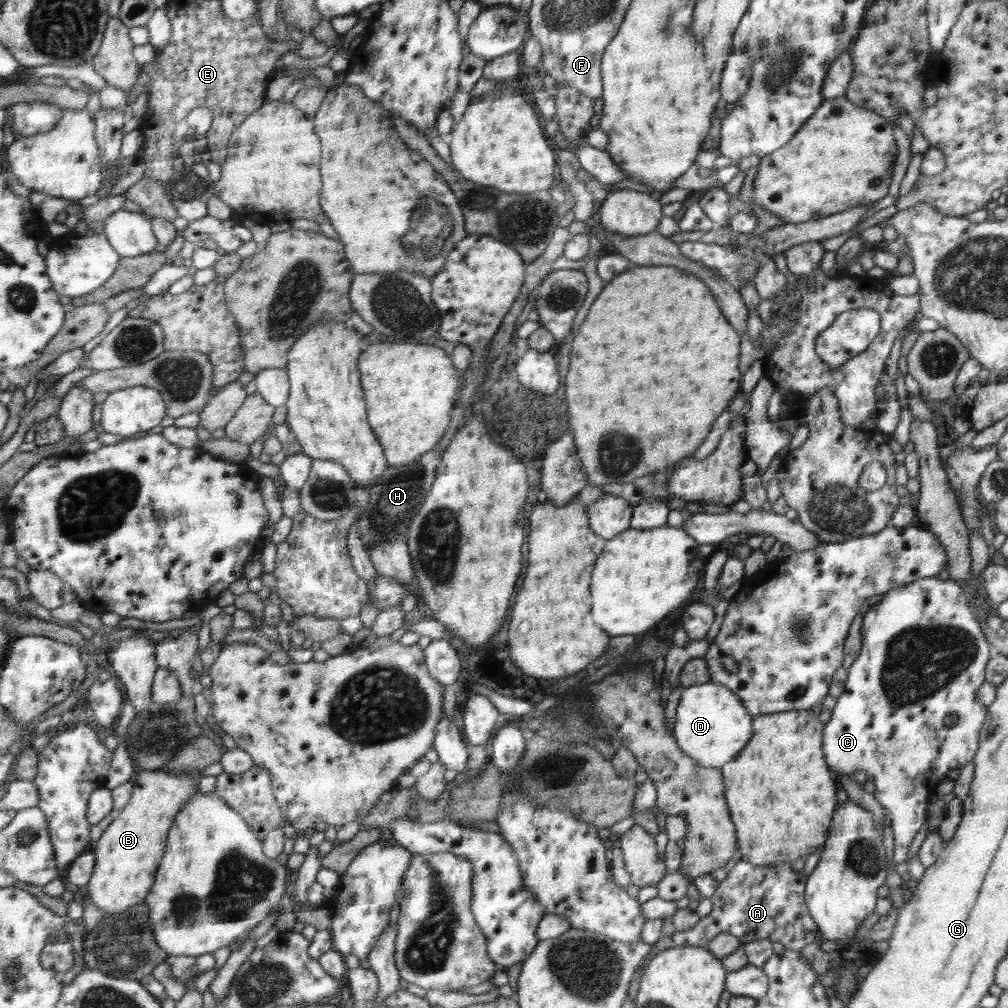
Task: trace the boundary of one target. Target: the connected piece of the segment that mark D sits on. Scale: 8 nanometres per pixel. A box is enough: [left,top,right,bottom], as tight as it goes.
[673,680,753,768]

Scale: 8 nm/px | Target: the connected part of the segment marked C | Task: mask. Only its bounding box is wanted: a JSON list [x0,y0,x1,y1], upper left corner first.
[823,577,994,864]

